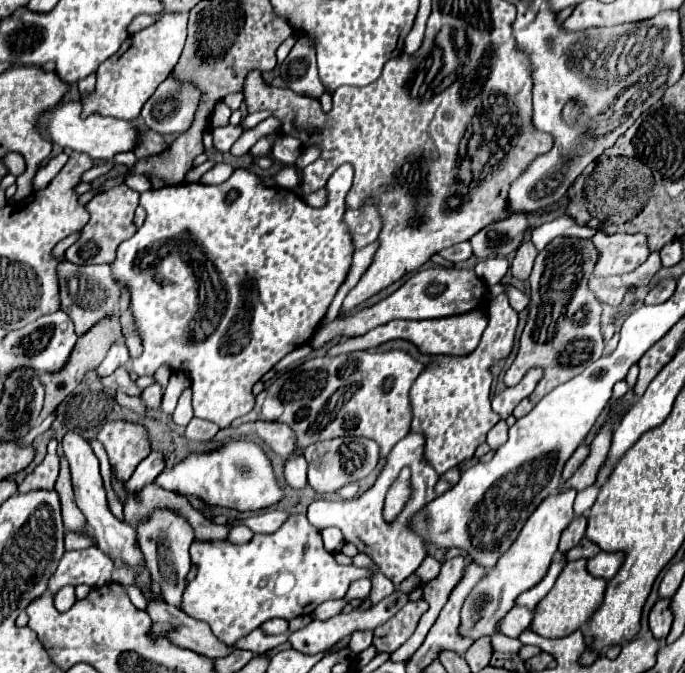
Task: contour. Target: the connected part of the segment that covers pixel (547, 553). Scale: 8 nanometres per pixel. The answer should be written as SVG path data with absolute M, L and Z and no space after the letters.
M560 487L556 493L546 497L536 507L536 511L528 517L526 525L522 527L514 545L496 563L496 569L492 569L472 589L472 593L464 601L460 633L468 635L468 637L474 637L474 639L480 639L484 635L494 635L496 623L514 607L514 599L522 591L528 591L530 587L534 587L546 575L546 571L548 571L548 567L554 559L554 553L558 551L560 535L570 525L570 521L574 519L572 505L574 505L576 493L578 493L576 489L562 489Z

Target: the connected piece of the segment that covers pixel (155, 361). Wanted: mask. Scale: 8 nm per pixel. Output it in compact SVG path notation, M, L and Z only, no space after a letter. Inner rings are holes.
M340 165L332 177L326 183L326 205L324 207L310 207L304 199L300 199L294 191L286 191L280 187L270 187L262 181L260 175L256 175L250 169L234 169L232 177L220 185L204 185L204 183L180 183L180 185L166 185L162 189L154 189L154 191L146 191L140 195L140 205L144 207L146 221L144 225L136 231L134 237L130 237L128 241L120 243L118 251L116 251L116 259L110 265L112 267L112 277L118 281L118 285L122 285L122 291L128 289L130 293L130 313L134 317L134 325L136 331L140 333L142 339L142 355L130 359L128 363L128 373L136 373L138 377L142 375L152 375L154 371L158 371L160 367L168 367L170 371L178 371L178 373L188 373L191 381L192 406L194 415L200 419L208 419L212 423L216 423L218 427L228 427L236 417L246 415L252 407L254 407L254 395L252 395L252 385L256 381L260 381L260 377L264 373L268 373L276 361L280 361L286 353L294 351L296 347L300 347L302 343L306 343L312 333L314 327L320 323L320 319L324 317L324 313L328 311L330 301L334 299L338 287L342 285L342 281L346 279L348 267L350 267L350 259L352 259L352 241L348 235L348 229L342 221L342 215L346 211L344 207L344 197L352 185L352 177L354 177L354 169L352 165ZM230 189L238 189L240 197L232 203L226 205L226 193Z

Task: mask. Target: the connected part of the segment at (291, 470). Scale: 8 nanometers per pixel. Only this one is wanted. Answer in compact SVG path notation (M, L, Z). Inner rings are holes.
M294 457L286 463L286 483L298 491L298 489L304 489L308 487L308 481L306 481L306 459L304 457Z

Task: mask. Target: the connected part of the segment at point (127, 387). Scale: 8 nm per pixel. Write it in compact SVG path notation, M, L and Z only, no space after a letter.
M122 367L122 369L116 369L116 373L100 378L100 381L104 388L116 388L116 390L128 393L128 395L136 395L136 397L138 397L138 395L142 393L142 391L134 385L134 381L130 379L130 375L126 373L124 367Z

